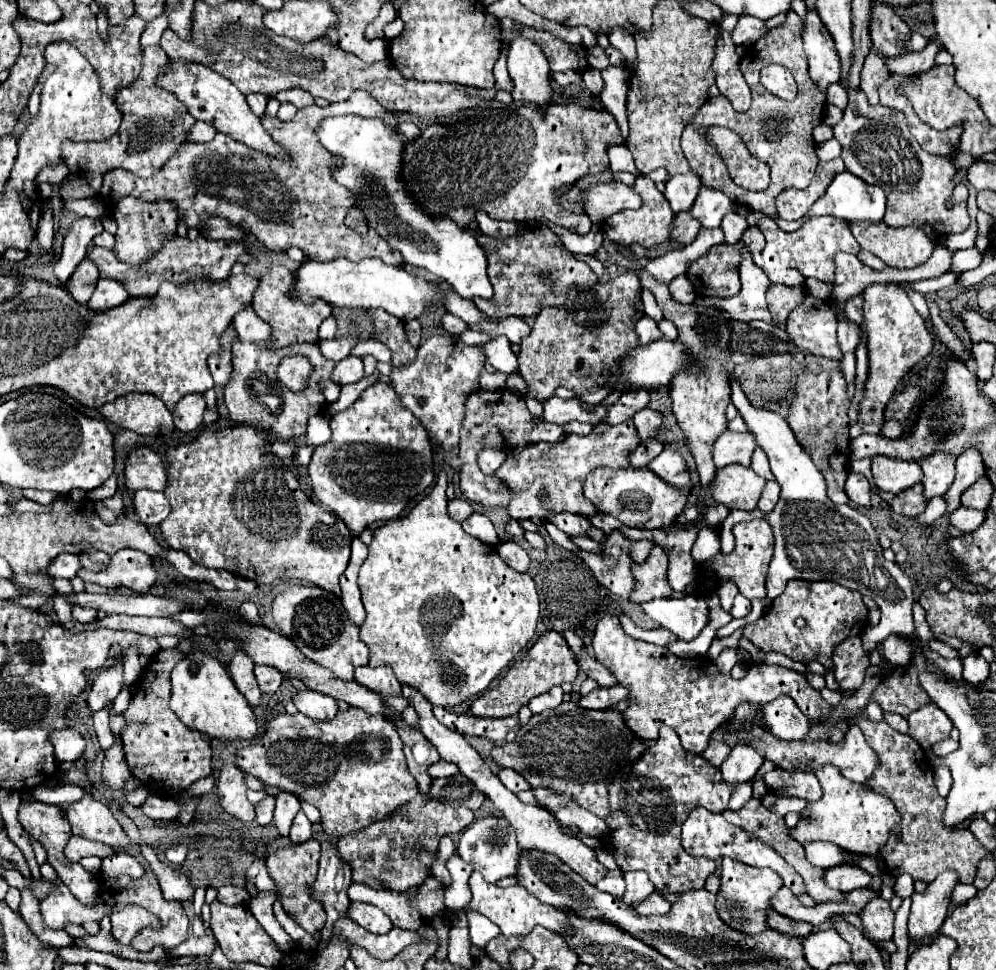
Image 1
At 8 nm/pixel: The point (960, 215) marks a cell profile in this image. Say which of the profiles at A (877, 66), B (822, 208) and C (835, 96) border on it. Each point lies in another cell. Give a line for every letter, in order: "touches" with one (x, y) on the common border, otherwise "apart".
A: touches (867, 98)
B: touches (873, 185)
C: touches (848, 99)

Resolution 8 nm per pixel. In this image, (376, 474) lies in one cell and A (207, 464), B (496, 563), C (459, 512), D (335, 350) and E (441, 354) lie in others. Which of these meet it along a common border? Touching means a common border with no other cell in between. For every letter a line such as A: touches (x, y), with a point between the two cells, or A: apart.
A: touches (338, 517)
B: touches (385, 522)
C: apart
D: apart
E: touches (412, 412)

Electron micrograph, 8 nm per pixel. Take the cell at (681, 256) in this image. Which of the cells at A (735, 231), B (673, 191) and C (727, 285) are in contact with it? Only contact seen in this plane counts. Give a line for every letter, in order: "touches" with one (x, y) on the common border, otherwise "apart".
A: touches (723, 233)
B: apart
C: touches (702, 255)

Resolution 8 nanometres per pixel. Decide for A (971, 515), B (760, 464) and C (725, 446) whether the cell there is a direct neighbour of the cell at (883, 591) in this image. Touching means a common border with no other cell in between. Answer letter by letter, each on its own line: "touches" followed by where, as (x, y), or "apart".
A: apart
B: touches (768, 461)
C: touches (753, 437)

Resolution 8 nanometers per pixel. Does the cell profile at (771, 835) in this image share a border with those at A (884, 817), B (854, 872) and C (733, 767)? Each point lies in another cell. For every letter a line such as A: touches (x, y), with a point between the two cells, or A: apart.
A: touches (794, 839)
B: touches (823, 878)
C: apart

